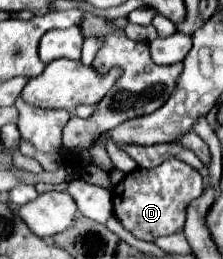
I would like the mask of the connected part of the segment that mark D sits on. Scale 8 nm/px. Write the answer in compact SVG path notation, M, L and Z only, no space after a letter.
M169 158L151 170L137 168L129 172L113 188L113 214L135 238L153 242L159 236L183 230L185 210L191 200L203 194L203 188L203 176L195 168L179 162L177 158Z

